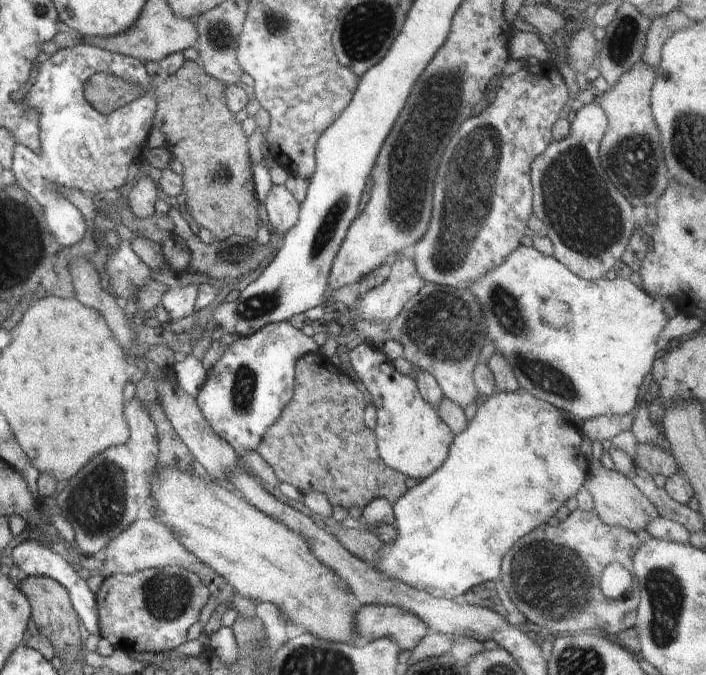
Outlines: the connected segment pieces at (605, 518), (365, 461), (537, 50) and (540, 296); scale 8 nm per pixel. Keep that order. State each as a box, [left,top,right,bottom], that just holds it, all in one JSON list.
[[584,462,658,534],[256,351,409,508],[508,29,555,63],[468,245,670,423]]

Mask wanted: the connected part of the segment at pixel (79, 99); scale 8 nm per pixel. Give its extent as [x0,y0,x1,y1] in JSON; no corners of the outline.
[10,42,157,247]

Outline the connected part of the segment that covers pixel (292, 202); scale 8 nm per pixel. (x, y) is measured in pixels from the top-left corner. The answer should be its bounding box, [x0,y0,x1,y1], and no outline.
[263,184,299,235]

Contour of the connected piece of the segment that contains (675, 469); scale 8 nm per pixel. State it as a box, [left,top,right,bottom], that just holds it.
[635,444,679,476]

